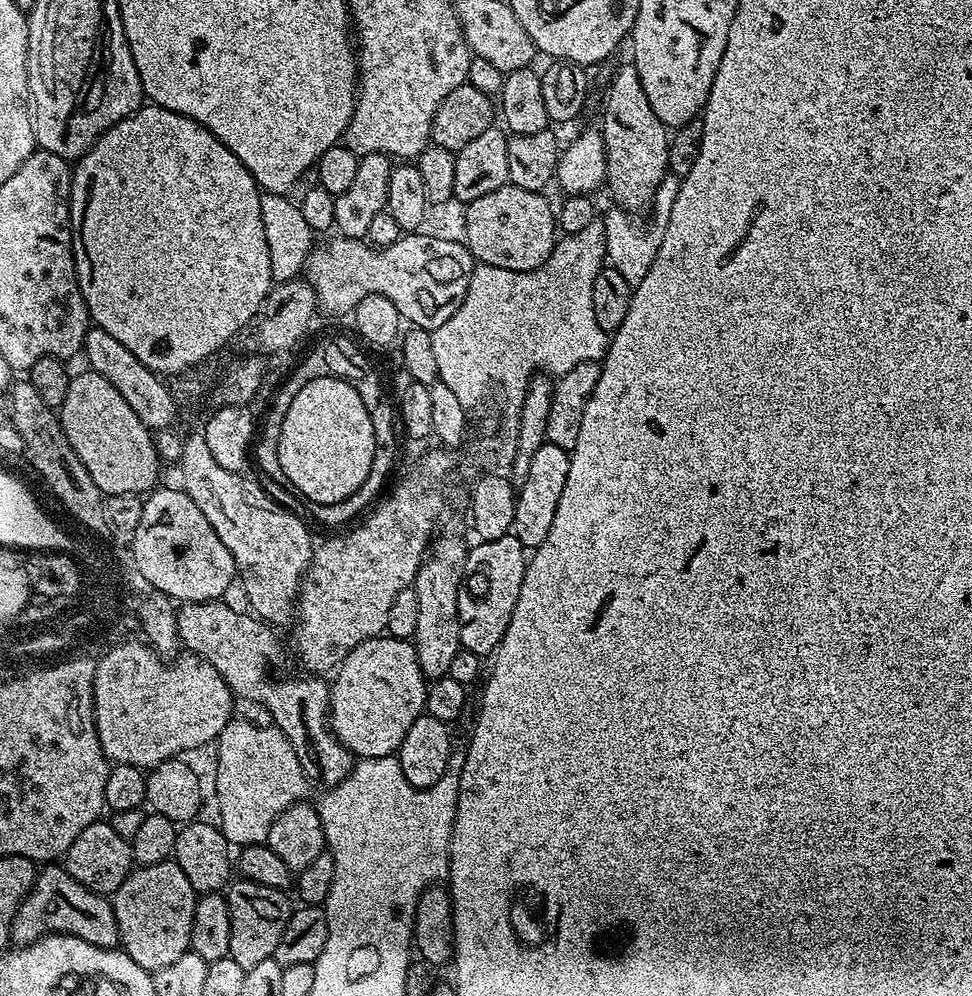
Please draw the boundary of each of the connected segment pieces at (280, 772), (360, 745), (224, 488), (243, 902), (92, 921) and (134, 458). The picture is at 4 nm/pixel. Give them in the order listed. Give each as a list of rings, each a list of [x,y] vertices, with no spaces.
[[[234,718],[222,730],[215,741],[216,748],[216,800],[220,803],[220,820],[218,827],[228,839],[229,845],[247,846],[261,843],[265,839],[266,829],[276,821],[278,814],[292,804],[301,803],[305,799],[304,791],[310,787],[310,781],[304,775],[302,766],[294,754],[294,746],[290,746],[287,738],[275,726],[259,728],[248,720]]]
[[[389,634],[372,636],[366,642],[354,646],[354,650],[344,656],[335,676],[336,681],[333,679],[328,689],[328,719],[337,740],[353,757],[365,760],[399,753],[402,738],[406,738],[406,730],[410,730],[416,719],[426,712],[424,703],[428,684],[420,669],[415,643],[411,639],[399,640]]]
[[[203,435],[183,437],[178,467],[182,491],[192,499],[194,506],[198,506],[198,510],[202,510],[202,514],[206,514],[206,522],[210,522],[214,534],[222,538],[222,546],[230,550],[236,563],[238,584],[244,587],[244,592],[248,595],[248,604],[253,608],[249,609],[259,619],[272,626],[284,624],[288,619],[291,621],[297,607],[300,582],[304,579],[314,551],[314,539],[312,540],[311,534],[308,533],[307,526],[296,517],[295,511],[273,503],[268,496],[262,494],[259,487],[247,488],[244,485],[245,477],[241,473],[218,466],[218,461],[215,460],[214,454],[210,454],[210,446],[206,446]]]
[[[247,878],[237,879],[229,883],[226,889],[230,906],[230,950],[228,955],[245,970],[258,966],[258,962],[273,959],[281,951],[278,941],[282,938],[282,930],[286,930],[286,922],[293,919],[292,904],[285,893],[278,888],[262,886]]]
[[[56,862],[37,871],[34,886],[26,894],[22,906],[18,906],[18,914],[14,914],[11,943],[16,946],[32,944],[51,932],[77,936],[99,948],[115,948],[120,943],[120,931],[111,899],[82,886],[82,882],[75,880]]]
[[[83,371],[71,377],[66,402],[58,410],[66,438],[104,496],[151,493],[157,487],[162,467],[153,433],[102,374]]]

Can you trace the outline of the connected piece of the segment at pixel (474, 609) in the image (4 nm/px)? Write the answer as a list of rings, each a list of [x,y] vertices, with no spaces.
[[[511,534],[481,540],[469,547],[462,582],[458,586],[458,634],[462,648],[481,658],[491,657],[495,653],[506,634],[506,626],[510,626],[528,562],[522,542]]]

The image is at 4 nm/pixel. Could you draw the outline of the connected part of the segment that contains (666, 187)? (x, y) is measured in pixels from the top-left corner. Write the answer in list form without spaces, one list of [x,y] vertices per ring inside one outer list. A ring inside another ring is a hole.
[[[672,173],[664,176],[655,190],[655,196],[650,205],[652,216],[648,221],[642,218],[643,215],[615,206],[609,207],[610,210],[606,216],[603,215],[605,257],[609,265],[618,270],[618,274],[621,274],[628,284],[633,286],[640,284],[642,278],[649,273],[649,268],[657,257],[658,246],[661,245],[665,228],[669,225],[674,201],[680,193],[680,181],[681,179]]]

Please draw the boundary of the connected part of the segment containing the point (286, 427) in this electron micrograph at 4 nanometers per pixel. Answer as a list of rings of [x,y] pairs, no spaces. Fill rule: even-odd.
[[[315,380],[286,411],[278,438],[278,460],[287,483],[308,504],[342,503],[366,481],[374,448],[372,416],[360,408],[356,392],[337,380]]]

